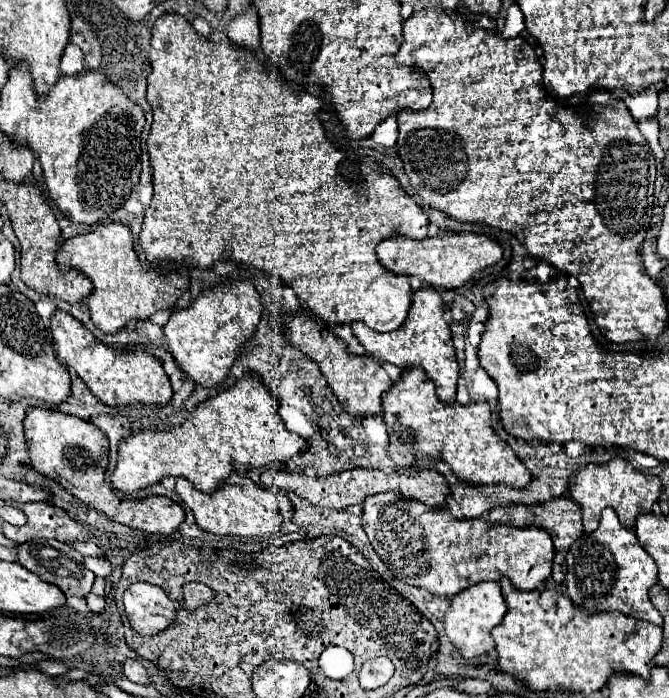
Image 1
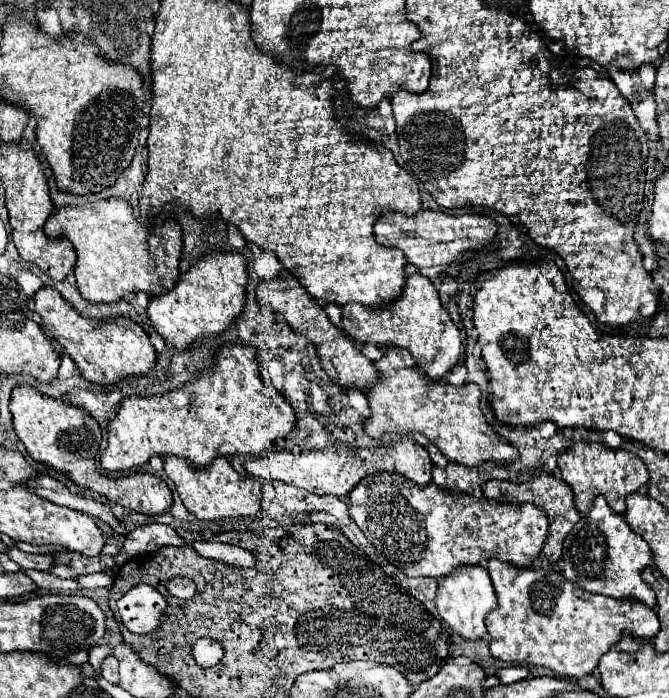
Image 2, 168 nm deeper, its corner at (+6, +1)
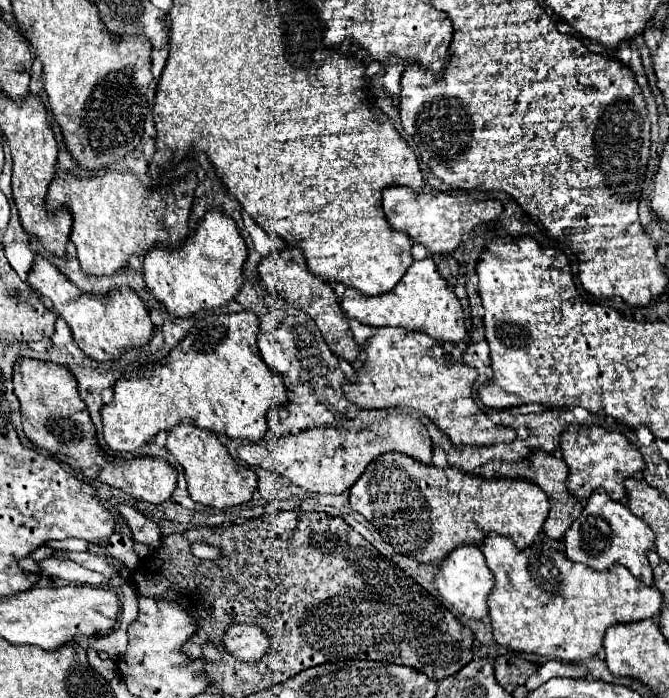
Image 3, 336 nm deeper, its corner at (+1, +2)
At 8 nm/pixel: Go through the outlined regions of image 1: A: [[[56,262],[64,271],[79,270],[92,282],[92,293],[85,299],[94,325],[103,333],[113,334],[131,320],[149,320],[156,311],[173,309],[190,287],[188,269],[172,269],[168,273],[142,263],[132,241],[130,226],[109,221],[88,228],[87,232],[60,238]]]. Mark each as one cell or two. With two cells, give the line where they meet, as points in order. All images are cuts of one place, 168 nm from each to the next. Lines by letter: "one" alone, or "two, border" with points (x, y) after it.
A: one

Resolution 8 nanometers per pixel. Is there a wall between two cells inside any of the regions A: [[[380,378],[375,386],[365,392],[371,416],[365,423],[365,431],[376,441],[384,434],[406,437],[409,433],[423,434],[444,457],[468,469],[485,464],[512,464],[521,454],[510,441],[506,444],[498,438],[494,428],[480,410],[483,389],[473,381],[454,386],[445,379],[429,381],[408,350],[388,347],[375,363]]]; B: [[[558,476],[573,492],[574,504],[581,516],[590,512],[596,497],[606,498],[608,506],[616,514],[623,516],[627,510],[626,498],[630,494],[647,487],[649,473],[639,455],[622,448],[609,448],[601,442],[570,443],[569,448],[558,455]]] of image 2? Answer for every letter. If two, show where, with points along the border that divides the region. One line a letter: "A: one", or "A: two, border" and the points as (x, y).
A: one
B: one

